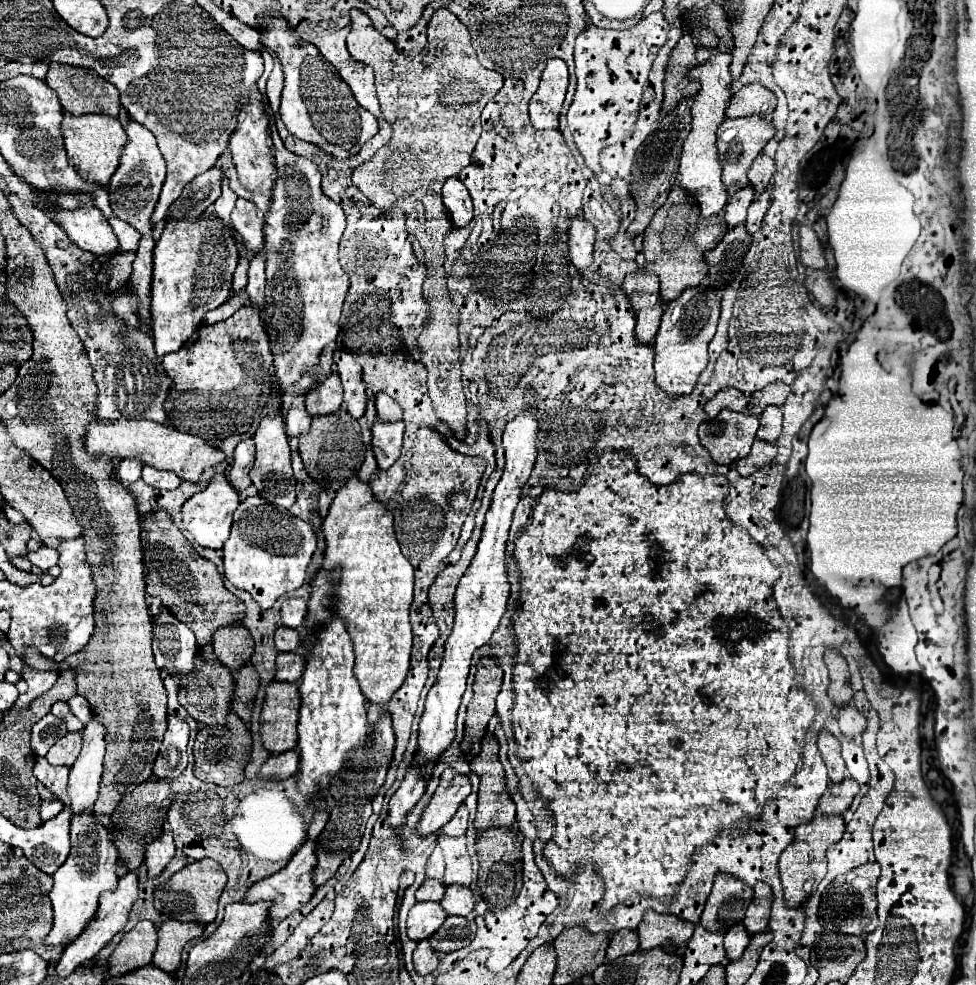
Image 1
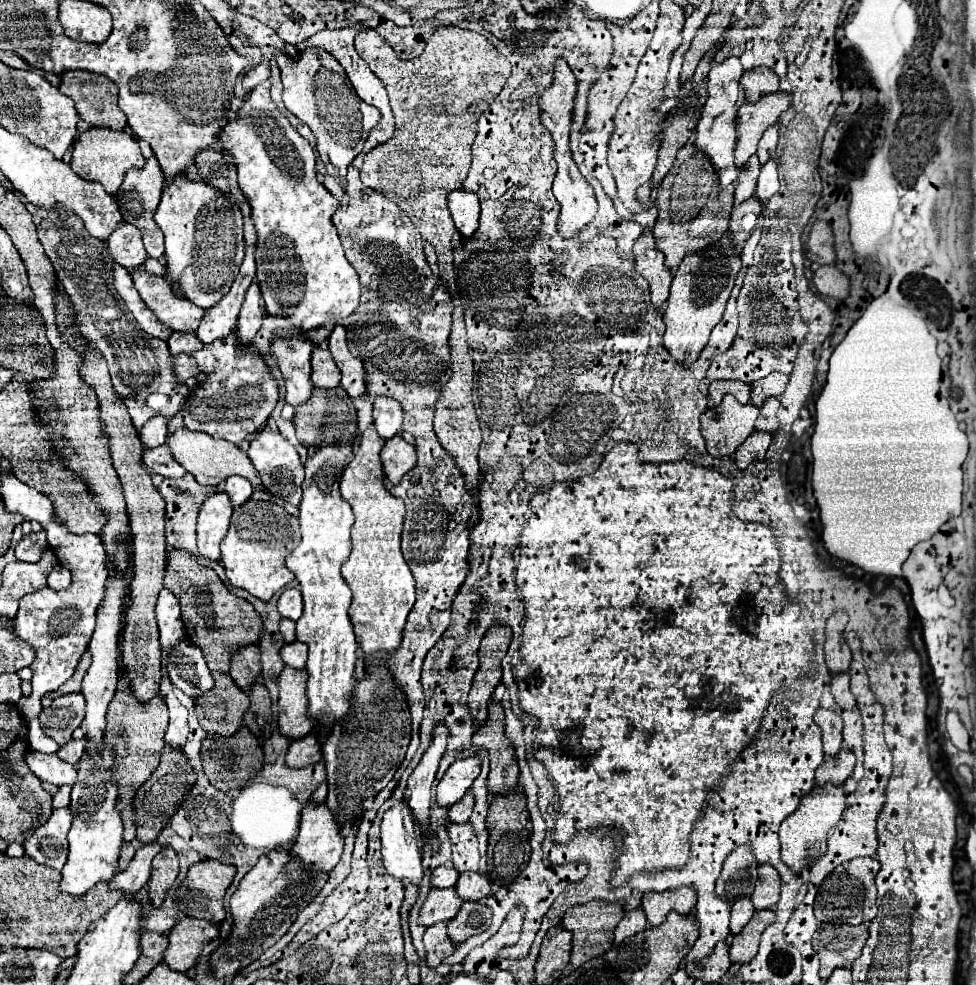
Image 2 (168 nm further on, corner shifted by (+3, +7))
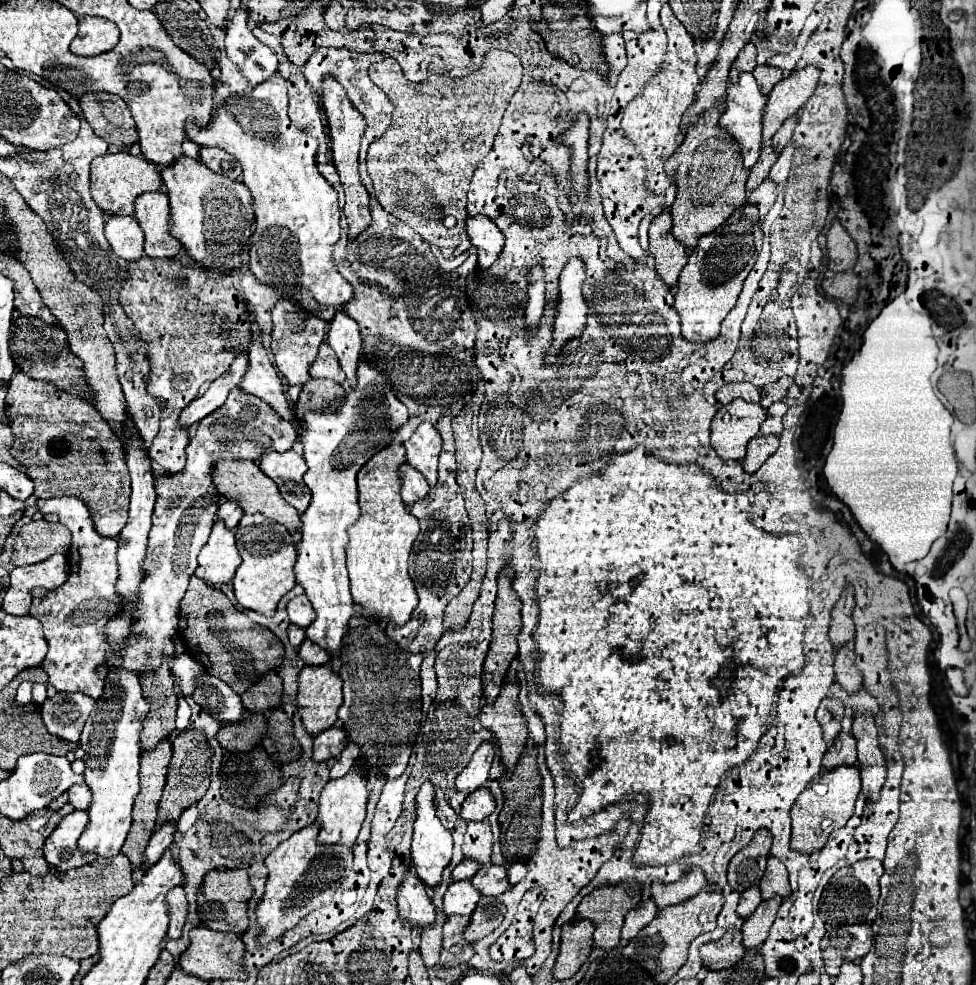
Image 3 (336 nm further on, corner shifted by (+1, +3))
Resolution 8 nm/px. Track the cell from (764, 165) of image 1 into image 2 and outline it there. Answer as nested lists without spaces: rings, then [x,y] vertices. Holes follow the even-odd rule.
[[[772,125],[772,127],[768,127],[768,131],[762,135],[762,139],[760,139],[760,143],[758,143],[756,155],[758,155],[758,159],[760,159],[762,165],[764,165],[770,157],[774,157],[776,143],[778,143],[778,125]]]

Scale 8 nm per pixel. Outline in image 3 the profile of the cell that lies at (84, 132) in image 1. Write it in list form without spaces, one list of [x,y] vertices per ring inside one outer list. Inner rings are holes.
[[[128,151],[98,155],[90,165],[90,193],[96,205],[112,215],[132,215],[134,211],[134,199],[140,195],[140,191],[152,191],[162,187],[160,173],[154,163],[150,163],[144,157],[134,157]]]

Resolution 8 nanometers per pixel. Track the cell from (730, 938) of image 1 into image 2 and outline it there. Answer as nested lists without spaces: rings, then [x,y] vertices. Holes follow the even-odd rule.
[[[750,897],[738,899],[738,901],[732,905],[730,931],[732,931],[734,935],[738,935],[738,933],[744,929],[744,925],[752,919],[752,915],[754,915],[754,907],[752,907],[752,903],[750,903]]]

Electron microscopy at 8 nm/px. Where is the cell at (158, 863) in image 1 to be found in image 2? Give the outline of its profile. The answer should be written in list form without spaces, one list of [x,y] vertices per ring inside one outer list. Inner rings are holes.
[[[164,847],[162,853],[154,859],[152,863],[152,875],[150,875],[150,897],[152,897],[152,905],[154,907],[162,907],[168,889],[172,887],[172,883],[178,877],[178,857],[176,851],[172,847]]]

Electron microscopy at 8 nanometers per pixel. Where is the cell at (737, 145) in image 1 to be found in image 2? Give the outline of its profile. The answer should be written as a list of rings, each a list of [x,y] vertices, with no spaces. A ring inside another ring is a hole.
[[[784,91],[770,93],[758,103],[746,103],[738,111],[738,147],[736,165],[742,167],[754,153],[762,133],[778,121],[778,117],[790,107],[792,99]]]

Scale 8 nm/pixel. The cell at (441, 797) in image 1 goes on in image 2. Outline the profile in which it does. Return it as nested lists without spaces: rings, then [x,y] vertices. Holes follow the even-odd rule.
[[[476,755],[452,763],[438,783],[436,789],[438,803],[442,807],[450,807],[458,799],[462,799],[462,795],[472,787],[474,779],[480,775],[480,767],[482,767],[482,759],[478,759]]]

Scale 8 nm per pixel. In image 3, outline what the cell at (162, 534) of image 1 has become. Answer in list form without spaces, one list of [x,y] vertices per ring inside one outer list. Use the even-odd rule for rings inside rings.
[[[198,577],[190,579],[188,591],[180,603],[180,635],[186,641],[188,653],[198,659],[210,675],[222,679],[238,695],[268,669],[278,667],[284,653],[284,645],[270,629],[250,621],[220,589],[206,585]]]

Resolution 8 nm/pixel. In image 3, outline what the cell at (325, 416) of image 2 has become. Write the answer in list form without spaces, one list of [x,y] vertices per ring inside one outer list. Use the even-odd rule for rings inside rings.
[[[310,379],[310,383],[306,383],[296,403],[296,419],[300,419],[302,423],[304,413],[308,411],[316,411],[316,413],[322,413],[326,409],[338,411],[344,405],[344,395],[346,393],[342,385],[338,383],[332,383],[328,379]]]

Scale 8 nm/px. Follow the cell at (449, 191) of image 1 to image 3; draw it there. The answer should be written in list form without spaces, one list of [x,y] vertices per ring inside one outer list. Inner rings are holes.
[[[474,215],[466,219],[466,233],[470,243],[478,249],[478,263],[482,269],[488,269],[498,253],[502,251],[504,237],[498,231],[498,227],[492,223],[492,219],[484,215]]]

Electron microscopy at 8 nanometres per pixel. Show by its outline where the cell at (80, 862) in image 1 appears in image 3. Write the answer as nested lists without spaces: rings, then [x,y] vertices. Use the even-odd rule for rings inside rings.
[[[112,667],[106,677],[102,697],[96,701],[92,715],[80,735],[84,749],[84,781],[92,791],[92,801],[86,809],[88,825],[78,839],[78,849],[84,855],[96,853],[96,859],[112,859],[120,853],[124,839],[132,823],[132,801],[138,791],[140,769],[140,727],[148,713],[148,705],[142,697],[136,671]]]

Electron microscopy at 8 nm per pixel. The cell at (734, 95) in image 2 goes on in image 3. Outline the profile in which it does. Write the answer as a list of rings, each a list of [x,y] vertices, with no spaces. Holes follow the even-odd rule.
[[[740,73],[736,83],[728,83],[728,95],[724,101],[724,113],[720,115],[718,127],[728,131],[730,137],[740,145],[740,153],[744,157],[744,169],[752,169],[760,155],[760,117],[764,111],[766,97],[760,93],[756,79],[750,73]]]

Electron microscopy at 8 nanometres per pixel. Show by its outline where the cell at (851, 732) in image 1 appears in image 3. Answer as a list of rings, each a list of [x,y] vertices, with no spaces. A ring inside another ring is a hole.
[[[854,643],[844,645],[840,651],[836,651],[836,663],[834,663],[834,675],[836,683],[848,691],[848,695],[854,695],[862,687],[860,673],[854,667]]]

